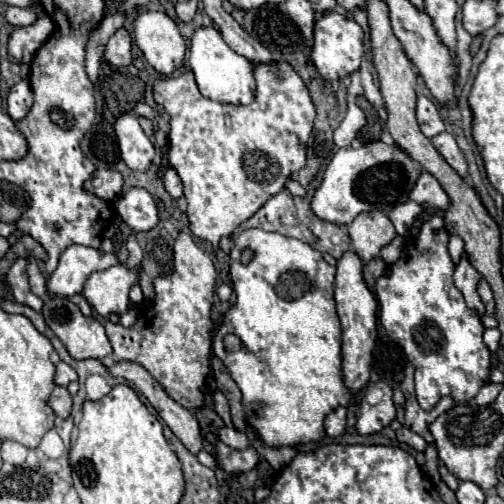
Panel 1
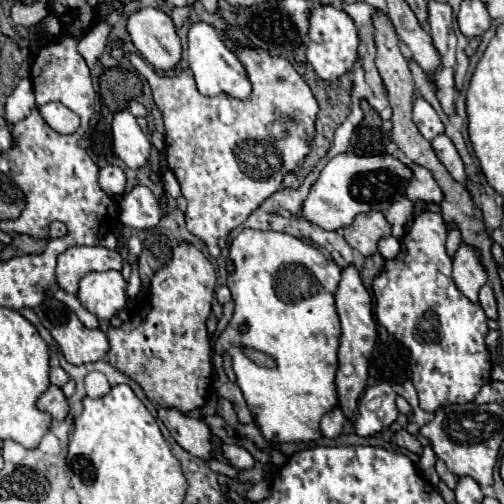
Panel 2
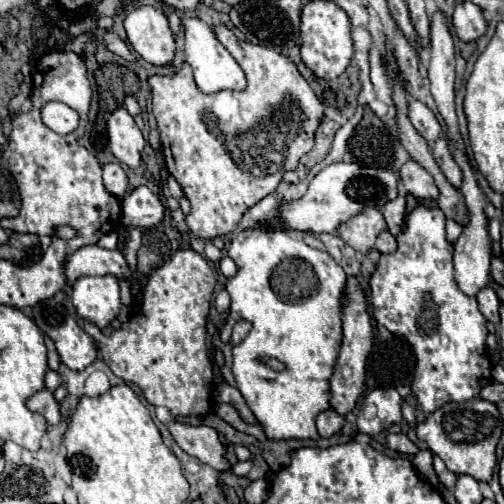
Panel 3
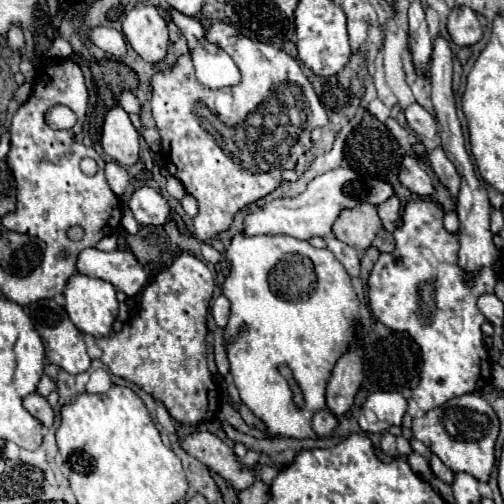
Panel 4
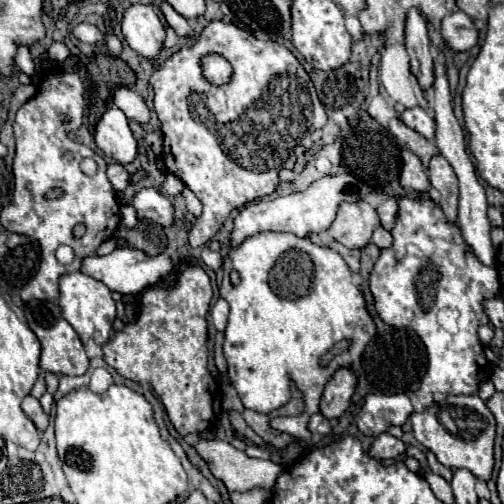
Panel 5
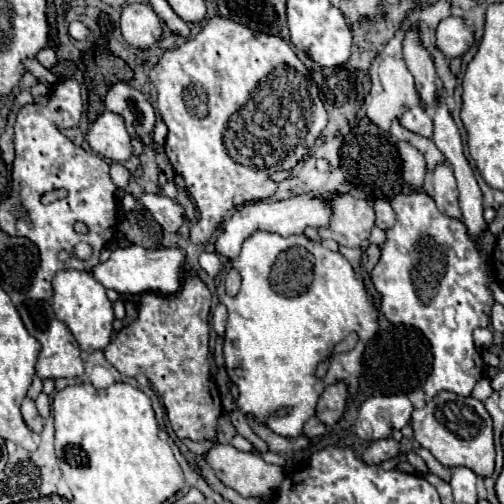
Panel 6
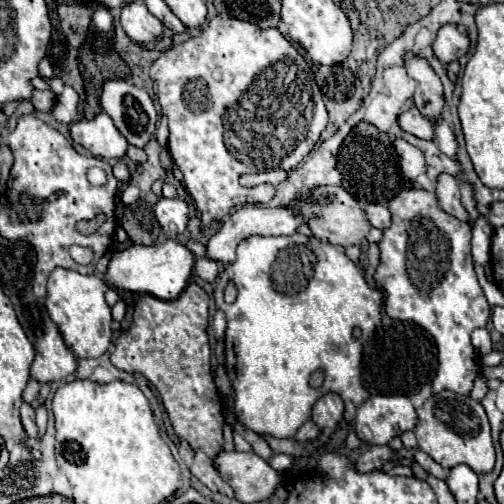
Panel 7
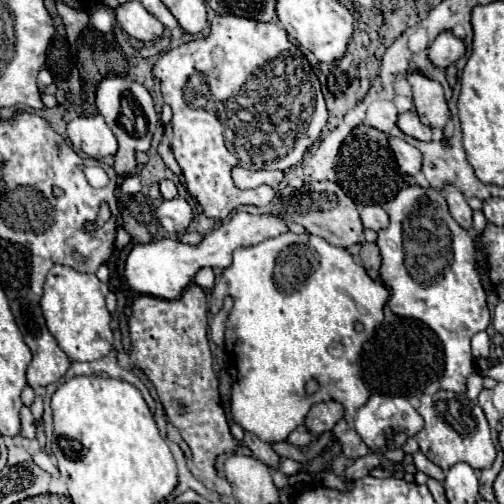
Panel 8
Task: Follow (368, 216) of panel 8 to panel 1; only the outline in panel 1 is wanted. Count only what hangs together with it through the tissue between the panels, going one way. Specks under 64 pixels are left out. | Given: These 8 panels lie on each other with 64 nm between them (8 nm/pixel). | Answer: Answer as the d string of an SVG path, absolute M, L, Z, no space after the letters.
M408 200L408 202L396 206L396 208L390 212L390 220L392 220L396 232L398 232L400 236L404 236L404 234L410 230L410 226L416 222L416 218L418 218L420 214L422 214L422 206L416 204L416 202L412 202L412 200Z

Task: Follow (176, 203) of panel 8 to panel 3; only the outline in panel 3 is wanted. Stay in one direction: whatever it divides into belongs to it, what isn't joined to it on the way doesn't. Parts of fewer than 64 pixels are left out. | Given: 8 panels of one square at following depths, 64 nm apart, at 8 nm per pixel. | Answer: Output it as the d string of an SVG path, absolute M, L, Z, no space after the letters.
M138 186L136 190L130 192L128 198L122 198L124 226L150 228L162 222L162 218L164 218L164 206L148 186Z

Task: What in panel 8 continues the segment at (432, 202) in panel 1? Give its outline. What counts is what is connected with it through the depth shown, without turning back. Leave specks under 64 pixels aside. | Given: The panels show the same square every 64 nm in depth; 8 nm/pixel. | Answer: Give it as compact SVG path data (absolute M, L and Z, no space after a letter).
M390 138L390 146L394 150L394 156L396 156L396 162L398 162L402 174L414 176L422 170L422 156L420 156L418 148L410 146L408 142L404 142L400 138Z

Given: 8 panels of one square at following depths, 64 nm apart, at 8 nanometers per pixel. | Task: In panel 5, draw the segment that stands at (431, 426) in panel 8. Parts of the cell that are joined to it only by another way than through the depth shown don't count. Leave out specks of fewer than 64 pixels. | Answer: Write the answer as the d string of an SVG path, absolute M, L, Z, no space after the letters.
M448 396L444 402L410 416L414 438L428 450L432 450L440 464L458 470L466 468L476 478L488 480L494 468L494 436L496 420L488 410L486 402L476 396Z

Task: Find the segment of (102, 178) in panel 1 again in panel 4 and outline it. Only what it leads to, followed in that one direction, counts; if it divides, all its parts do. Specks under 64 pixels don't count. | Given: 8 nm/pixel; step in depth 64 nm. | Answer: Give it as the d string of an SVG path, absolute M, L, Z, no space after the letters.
M110 162L106 164L106 180L108 180L108 186L112 188L112 192L116 196L122 196L126 186L128 186L128 174L124 170L124 166L116 164L116 162Z

